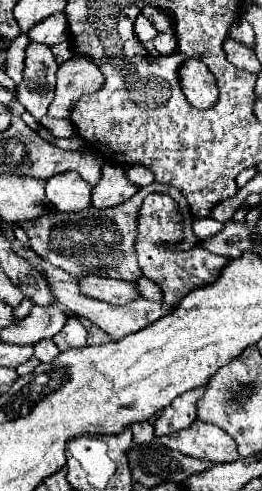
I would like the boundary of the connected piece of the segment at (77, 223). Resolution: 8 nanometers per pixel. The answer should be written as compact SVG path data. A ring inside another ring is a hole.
M152 183L148 187L142 187L138 195L128 199L126 203L114 207L114 209L96 209L88 207L86 211L80 213L50 213L44 215L42 219L26 221L20 227L26 231L30 237L30 249L46 259L52 265L58 265L58 269L74 275L74 277L84 277L84 275L102 275L102 277L116 277L122 281L138 281L142 277L142 269L138 265L136 257L136 219L138 211L142 207L142 201L146 195L166 189L164 183Z

